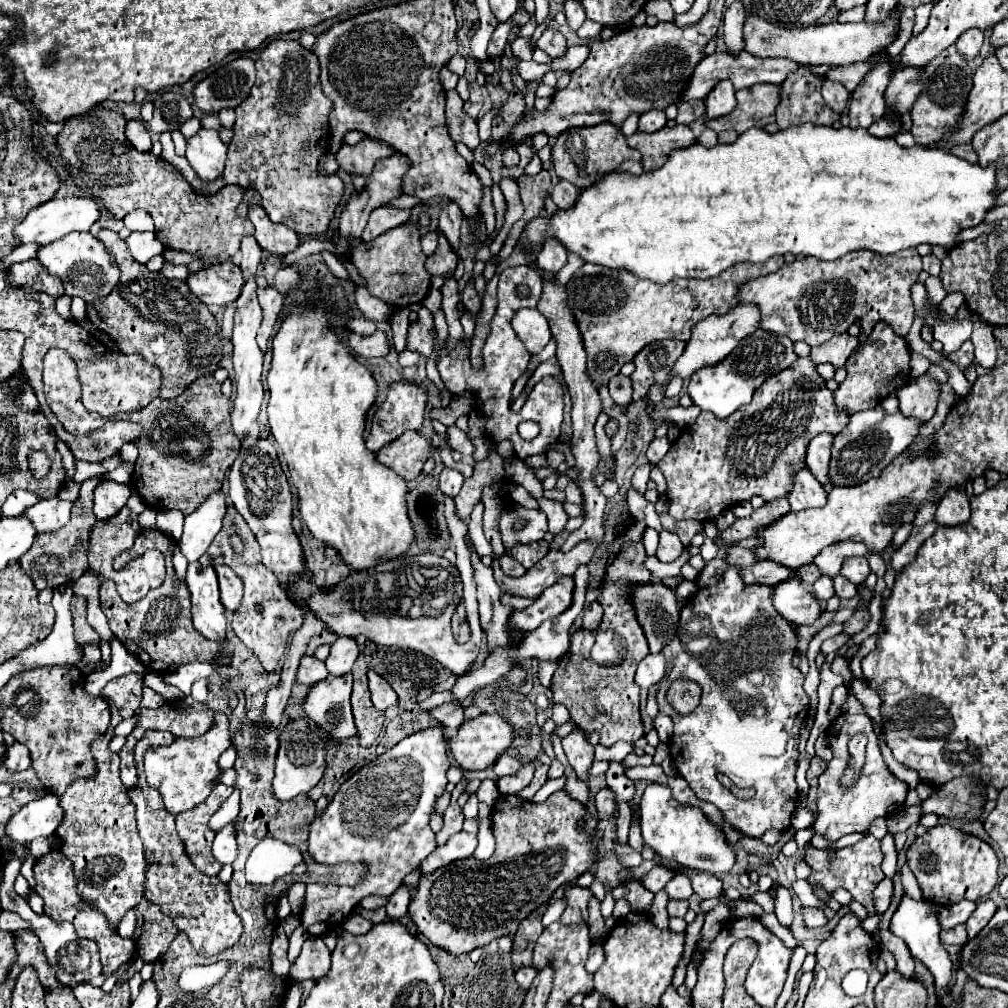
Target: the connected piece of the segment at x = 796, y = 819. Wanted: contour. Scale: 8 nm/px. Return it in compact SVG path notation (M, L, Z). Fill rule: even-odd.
M804 807L795 812L791 825L798 831L800 829L811 828L813 823L813 812L808 807Z

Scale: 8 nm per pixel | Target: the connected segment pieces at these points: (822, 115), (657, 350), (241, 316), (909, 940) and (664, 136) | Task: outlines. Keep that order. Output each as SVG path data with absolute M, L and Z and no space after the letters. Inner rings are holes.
M806 66L790 74L790 80L782 84L782 100L776 108L776 124L780 130L806 122L814 126L832 126L840 120L822 100L820 86L822 78L814 76Z
M660 340L654 344L648 344L638 352L634 358L636 370L630 376L634 386L634 400L638 402L654 384L666 384L668 374L676 360L682 356L686 342L680 340Z
M250 276L248 282L242 288L240 298L236 300L236 312L234 312L234 332L232 332L232 342L234 342L234 372L236 372L236 400L234 400L234 408L232 408L232 428L236 438L244 440L248 436L250 424L258 418L260 412L260 404L264 398L264 390L262 390L262 382L260 382L260 374L262 374L262 350L256 344L256 332L260 328L262 322L262 308L258 304L256 298L256 276Z
M904 894L900 906L896 908L896 912L894 912L892 920L890 920L890 932L894 936L902 938L908 944L912 956L922 960L928 966L928 970L932 972L932 976L936 980L936 988L938 990L948 990L952 986L954 968L952 968L952 960L948 956L948 952L944 950L944 946L942 946L942 942L938 938L942 928L940 928L940 922L938 922L938 910L934 910L934 908L936 906L932 906L926 900L914 900L908 894Z
M676 124L674 128L662 128L654 134L636 132L628 138L628 146L642 154L642 168L644 172L658 170L666 164L668 156L676 148L688 148L696 142L694 132L688 126Z

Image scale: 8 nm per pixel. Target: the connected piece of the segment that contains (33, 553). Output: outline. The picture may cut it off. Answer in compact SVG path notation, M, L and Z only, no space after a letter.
M90 478L82 484L80 496L78 496L78 500L74 502L74 508L72 508L70 524L66 524L58 532L40 532L38 540L34 540L30 552L26 552L20 558L20 566L26 570L26 574L32 578L32 582L38 590L44 590L44 588L56 590L64 584L76 582L88 570L86 554L88 554L90 530L98 522L96 514L92 512L92 492L98 486L98 482L100 482L100 478Z

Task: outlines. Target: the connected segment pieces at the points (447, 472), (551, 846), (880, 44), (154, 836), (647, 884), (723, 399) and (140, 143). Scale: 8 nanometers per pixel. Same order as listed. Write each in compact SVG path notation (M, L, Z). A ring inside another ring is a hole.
M444 468L440 478L438 478L438 488L442 490L442 494L454 498L454 496L458 496L458 492L462 488L462 482L464 482L464 476L458 470Z
M562 790L542 804L524 802L518 796L500 796L492 812L492 832L496 838L492 858L486 862L466 858L430 876L422 876L408 914L432 946L452 956L468 954L500 936L514 934L518 924L550 900L558 886L588 872L598 860L592 848L596 828L598 818ZM580 820L584 822L582 832L578 830Z
M892 10L884 24L816 24L816 26L790 26L782 28L780 24L766 22L760 16L748 16L744 22L744 50L758 58L790 58L800 64L830 64L830 66L846 66L854 62L866 62L874 52L886 48L894 42L898 32L898 12Z
M146 732L146 736L136 744L136 768L140 776L140 786L130 788L128 794L136 804L138 832L144 844L144 856L148 864L146 880L144 880L144 896L150 902L158 904L164 914L174 918L176 926L182 932L186 932L190 944L198 950L200 956L210 958L228 950L238 942L242 934L242 922L230 902L228 884L220 882L218 878L204 876L202 872L196 870L196 866L186 856L184 842L176 832L176 822L174 822L176 816L166 810L160 792L156 788L150 788L146 782L140 756L144 756L146 748L150 746L170 746L172 742L174 742L174 736L170 732Z
M656 864L650 872L646 872L646 874L640 878L640 882L642 882L642 886L644 886L646 890L658 892L658 890L662 890L662 888L666 886L666 882L672 880L672 878L674 878L674 872L672 872L670 868Z
M756 330L752 336L746 336L726 360L694 372L688 386L688 394L700 410L708 410L718 418L728 418L734 410L752 400L754 392L764 384L764 380L768 380L768 376L782 372L794 360L796 354L792 350L790 338L766 330Z
M130 120L128 126L126 126L126 136L128 136L128 140L132 142L132 146L134 146L138 152L150 152L152 140L150 140L150 134L148 134L144 122L140 122L140 120Z

